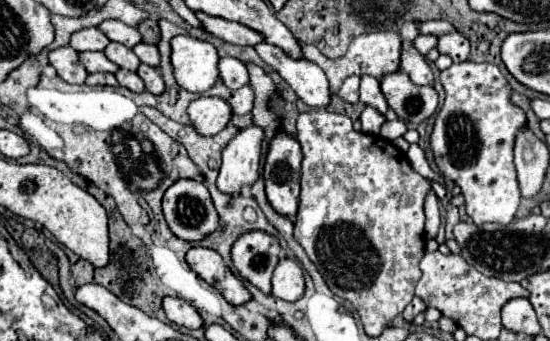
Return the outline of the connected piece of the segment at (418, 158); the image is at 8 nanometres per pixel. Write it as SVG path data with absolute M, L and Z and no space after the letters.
M412 145L412 147L408 149L406 157L410 159L410 165L412 165L412 167L414 167L414 169L422 175L422 177L444 185L442 175L440 175L440 173L435 173L432 169L430 169L430 165L428 165L428 161L426 161L426 155L424 155L424 151L422 151L418 145Z

